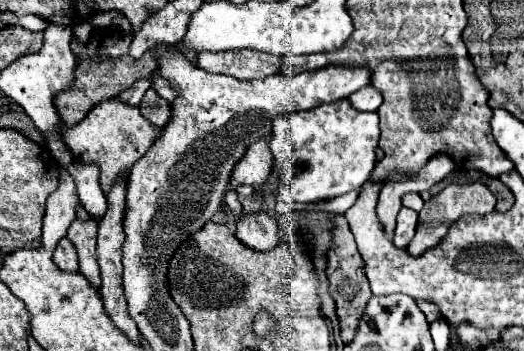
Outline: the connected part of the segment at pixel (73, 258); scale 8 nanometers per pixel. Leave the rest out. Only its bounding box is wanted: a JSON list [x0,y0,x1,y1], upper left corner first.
[53,237,77,271]

